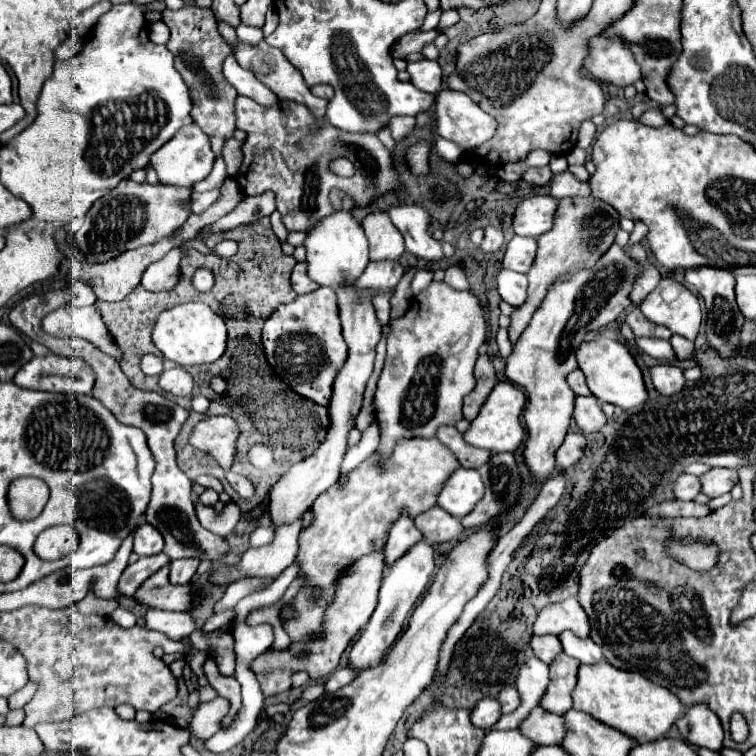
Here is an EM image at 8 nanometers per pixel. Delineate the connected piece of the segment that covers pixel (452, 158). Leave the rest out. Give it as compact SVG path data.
M433 119L433 137L435 137L435 149L439 156L450 162L457 162L463 158L464 152L457 144L437 134L435 119Z

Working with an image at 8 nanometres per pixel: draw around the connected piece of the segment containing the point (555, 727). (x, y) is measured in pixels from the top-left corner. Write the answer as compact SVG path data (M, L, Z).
M541 707L533 709L519 729L537 745L563 745L567 733L565 717L549 713Z

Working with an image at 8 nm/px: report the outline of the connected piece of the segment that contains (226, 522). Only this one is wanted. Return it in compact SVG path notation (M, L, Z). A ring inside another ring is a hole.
M195 499L195 511L197 511L197 519L201 521L201 525L217 535L231 533L237 521L241 519L241 511L233 501L227 503L223 513L215 513L213 507L205 507L199 499Z

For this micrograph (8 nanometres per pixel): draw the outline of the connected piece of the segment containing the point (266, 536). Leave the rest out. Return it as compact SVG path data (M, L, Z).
M257 527L257 531L251 535L251 547L269 545L273 541L273 529L271 527Z

